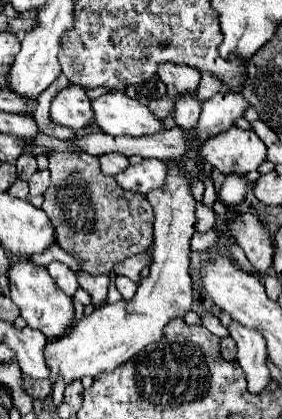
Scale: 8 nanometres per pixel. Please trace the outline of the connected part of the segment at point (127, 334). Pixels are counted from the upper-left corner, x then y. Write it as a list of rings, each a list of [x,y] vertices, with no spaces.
[[[184,92],[182,96],[176,96],[174,100],[174,122],[178,128],[182,128],[186,132],[188,138],[188,154],[180,160],[166,160],[166,168],[168,168],[168,176],[166,176],[166,184],[162,188],[156,188],[154,192],[148,192],[146,198],[154,208],[154,250],[152,250],[152,266],[150,266],[150,274],[146,280],[142,280],[138,284],[138,292],[130,302],[116,302],[116,304],[104,304],[102,308],[96,308],[90,316],[84,316],[78,324],[72,326],[72,330],[58,338],[52,344],[46,344],[46,364],[52,370],[50,380],[28,380],[24,378],[24,388],[32,398],[38,400],[46,400],[48,396],[52,396],[54,390],[54,382],[58,378],[58,374],[62,372],[66,384],[80,380],[84,376],[98,376],[100,372],[110,372],[114,368],[118,368],[120,364],[124,364],[126,360],[130,360],[136,352],[140,352],[142,348],[146,348],[148,344],[160,340],[164,326],[172,320],[172,318],[182,318],[190,306],[192,306],[192,282],[190,282],[190,274],[188,274],[188,266],[190,266],[190,238],[196,232],[196,200],[190,192],[190,184],[194,180],[200,178],[200,162],[196,160],[198,156],[198,136],[196,136],[196,124],[202,112],[202,102],[196,96],[196,92]]]

